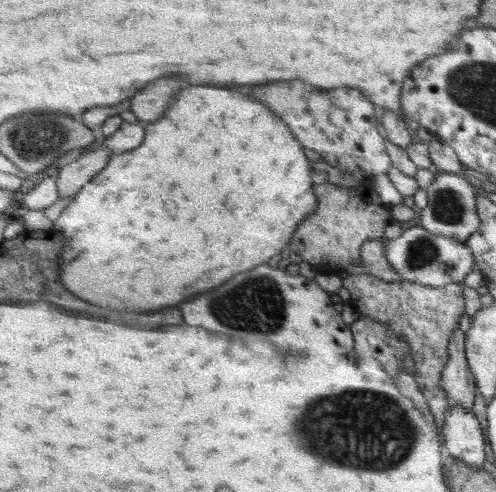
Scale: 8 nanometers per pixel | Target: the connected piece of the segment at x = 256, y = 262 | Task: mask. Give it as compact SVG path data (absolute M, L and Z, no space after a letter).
M186 86L172 100L173 103L162 118L144 123L145 135L141 145L122 154L112 155L108 164L75 194L50 228L65 240L65 251L62 253L62 260L65 261L61 262L58 280L74 296L98 304L106 310L150 312L164 306L176 306L196 294L208 292L232 276L252 270L278 254L293 238L301 222L310 213L313 214L317 207L317 196L313 193L312 162L304 155L304 145L293 137L293 132L290 132L285 122L278 122L274 114L258 100L220 86Z

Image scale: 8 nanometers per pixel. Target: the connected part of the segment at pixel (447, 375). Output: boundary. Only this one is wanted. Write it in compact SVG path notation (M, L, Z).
M457 328L454 335L451 335L450 340L450 359L446 363L444 374L442 374L442 390L445 392L446 400L449 401L449 406L459 404L464 408L472 408L474 404L474 396L476 396L477 385L475 384L475 376L470 370L465 355L465 334Z

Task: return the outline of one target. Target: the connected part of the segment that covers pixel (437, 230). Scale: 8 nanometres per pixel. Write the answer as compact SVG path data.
M437 172L435 179L425 188L428 204L421 210L420 224L427 232L465 242L480 226L476 214L476 196L472 185L461 173Z

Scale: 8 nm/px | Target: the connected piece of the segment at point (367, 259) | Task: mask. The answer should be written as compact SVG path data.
M372 239L360 247L360 264L366 274L378 277L383 281L401 281L403 278L390 266L383 252L387 239Z

